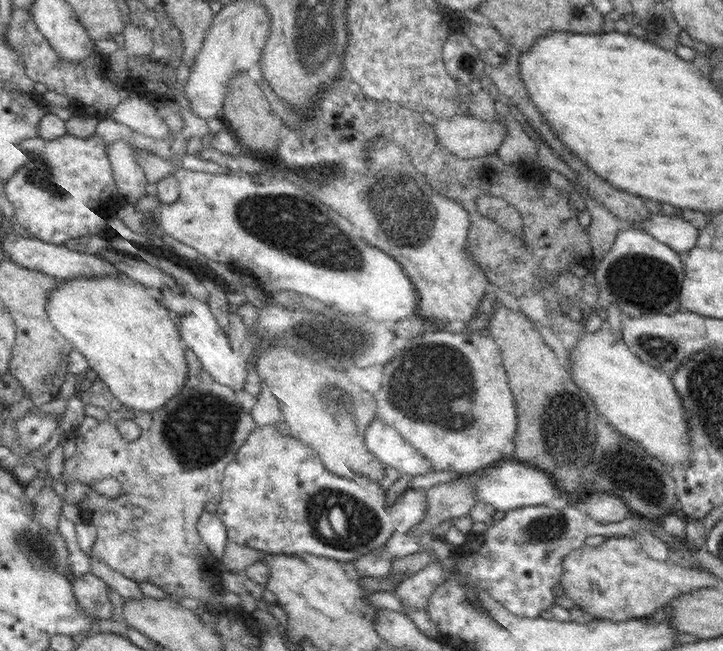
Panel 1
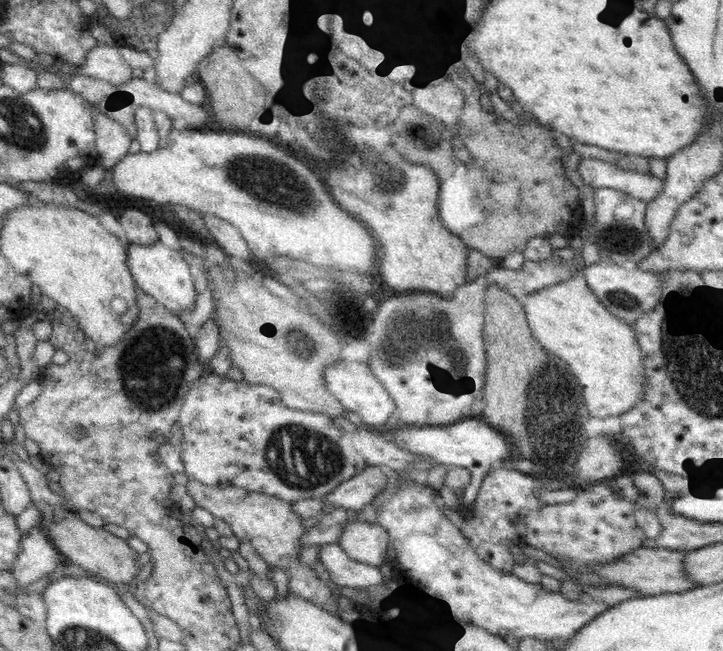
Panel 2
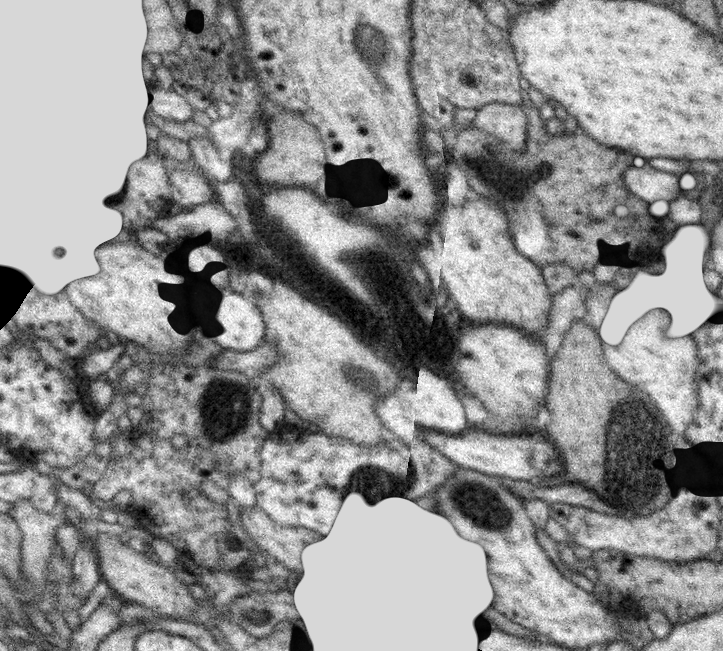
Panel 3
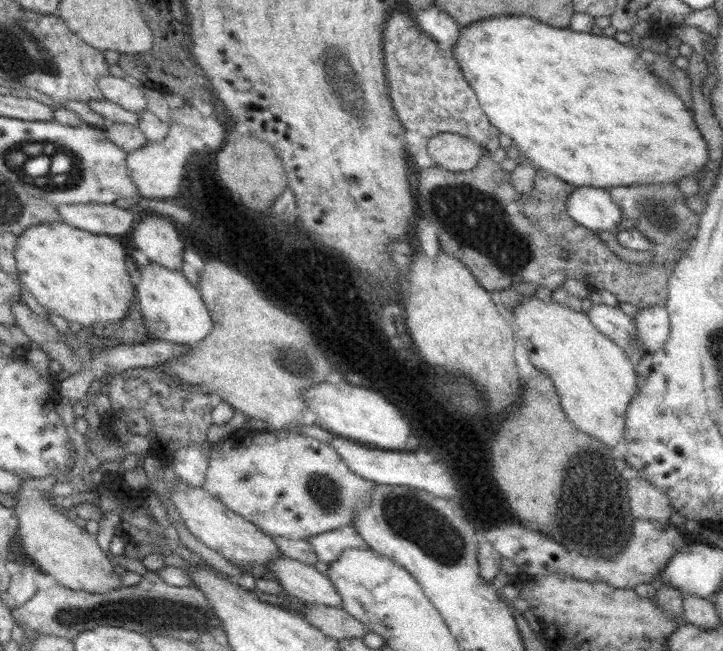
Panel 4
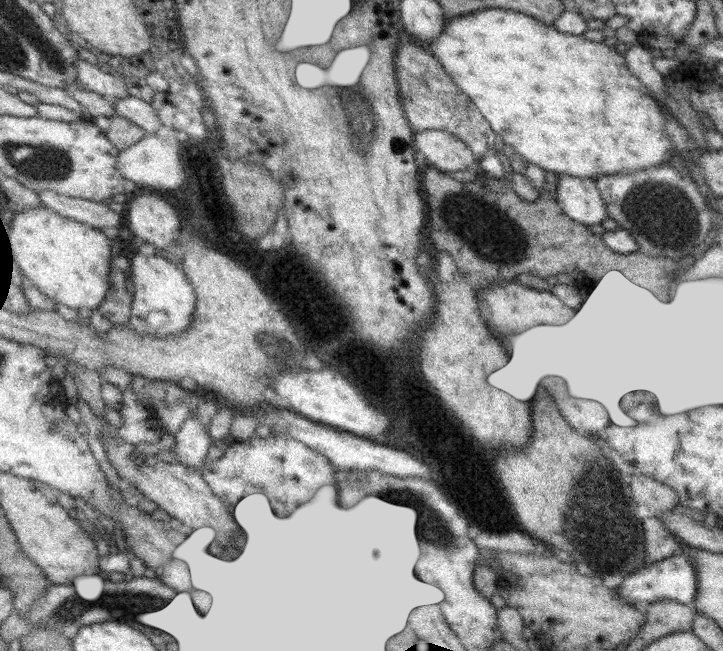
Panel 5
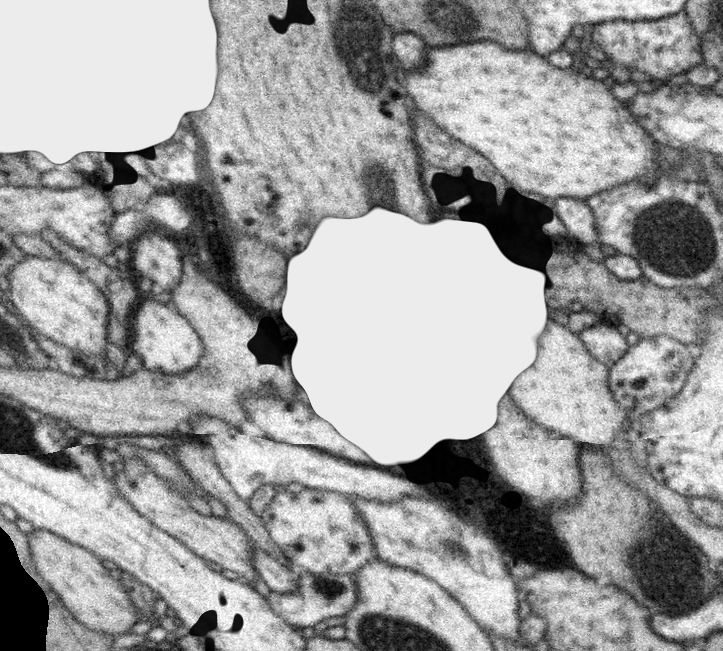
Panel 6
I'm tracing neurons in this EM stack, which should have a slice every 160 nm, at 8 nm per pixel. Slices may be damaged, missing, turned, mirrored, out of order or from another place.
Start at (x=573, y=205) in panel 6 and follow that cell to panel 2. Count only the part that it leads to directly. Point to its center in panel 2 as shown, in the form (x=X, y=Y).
(x=598, y=173)

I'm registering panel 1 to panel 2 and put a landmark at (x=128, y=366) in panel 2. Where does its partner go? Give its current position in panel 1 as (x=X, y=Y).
(x=166, y=423)

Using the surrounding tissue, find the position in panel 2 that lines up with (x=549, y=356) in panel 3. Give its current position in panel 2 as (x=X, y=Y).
(x=473, y=338)

